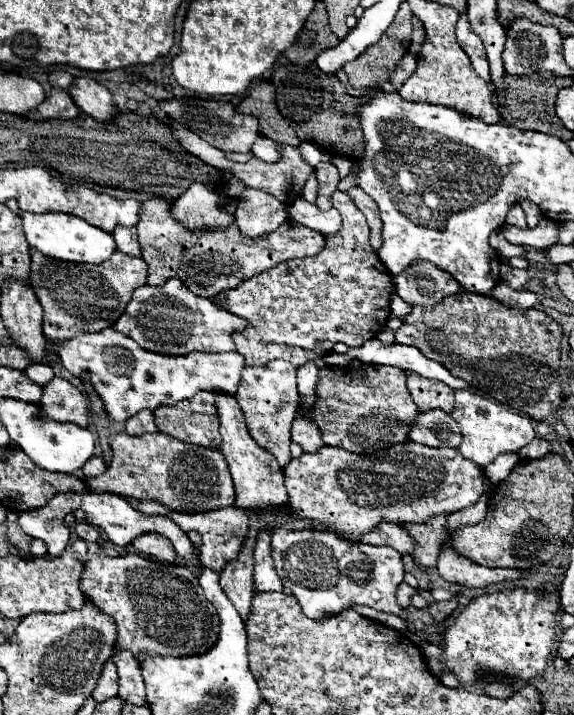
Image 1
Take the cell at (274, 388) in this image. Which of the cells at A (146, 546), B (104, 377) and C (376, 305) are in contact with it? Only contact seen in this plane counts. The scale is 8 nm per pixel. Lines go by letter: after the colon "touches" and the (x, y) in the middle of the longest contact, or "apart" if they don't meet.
A: apart
B: touches (239, 380)
C: touches (274, 359)

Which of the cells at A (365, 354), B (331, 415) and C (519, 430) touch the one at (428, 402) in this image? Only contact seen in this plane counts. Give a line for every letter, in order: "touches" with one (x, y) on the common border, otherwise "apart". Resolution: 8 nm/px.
A: touches (431, 378)
B: touches (409, 393)
C: touches (454, 401)

